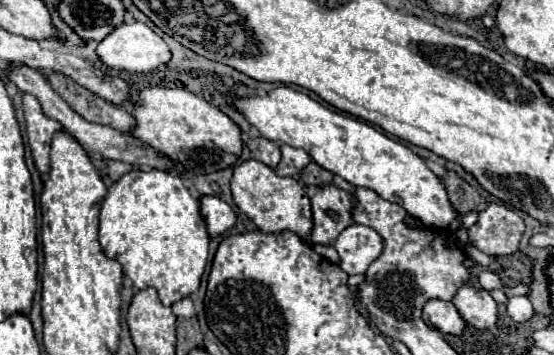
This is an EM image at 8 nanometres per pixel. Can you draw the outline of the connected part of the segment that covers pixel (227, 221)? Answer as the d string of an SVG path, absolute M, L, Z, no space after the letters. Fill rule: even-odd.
M201 195L199 197L199 207L201 207L201 217L205 219L209 235L219 235L225 233L235 225L235 213L233 209L221 201L219 197L211 195Z

